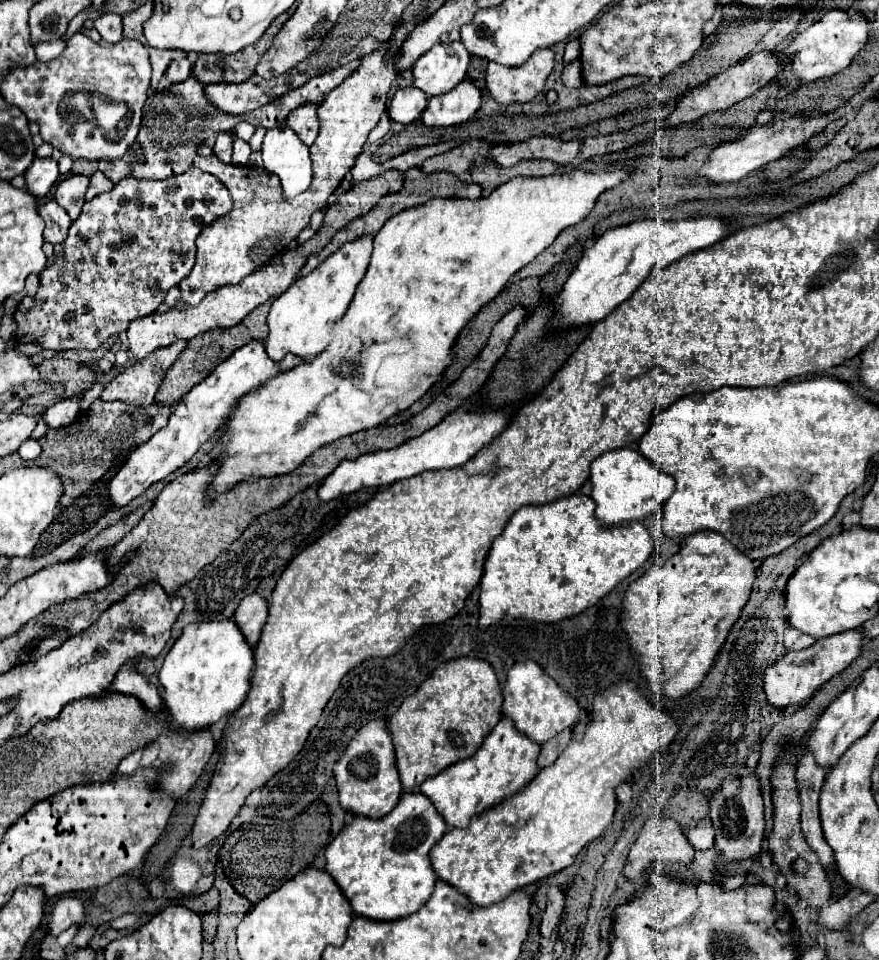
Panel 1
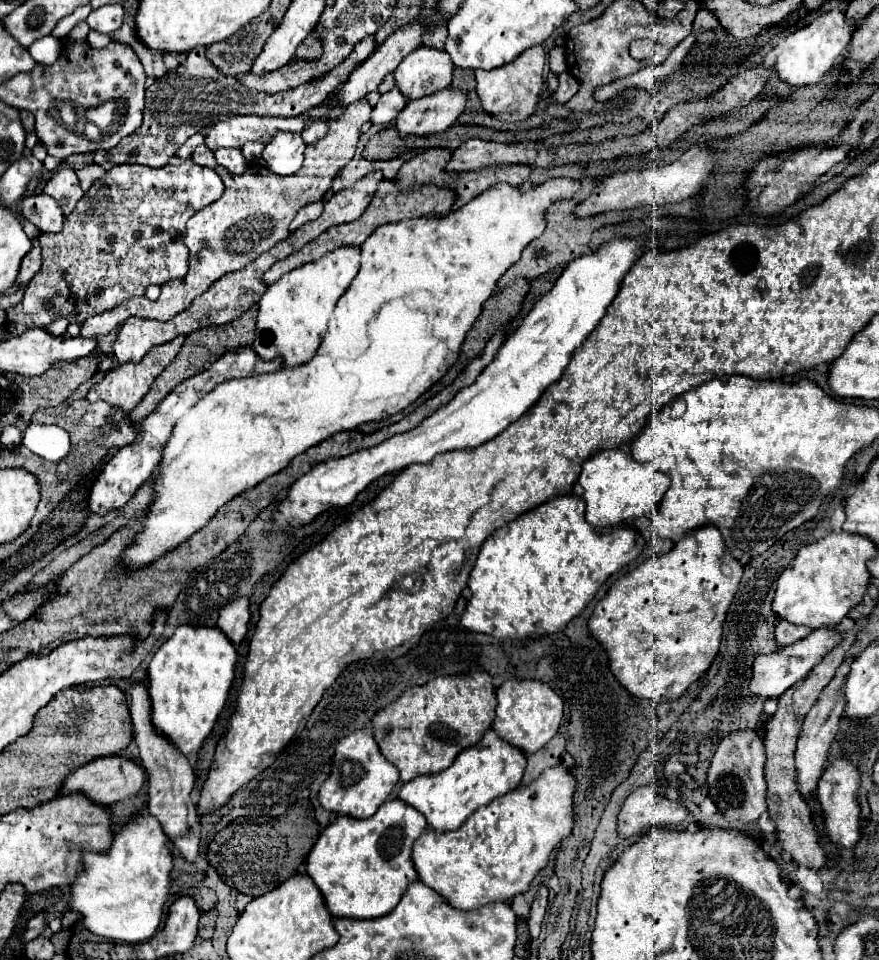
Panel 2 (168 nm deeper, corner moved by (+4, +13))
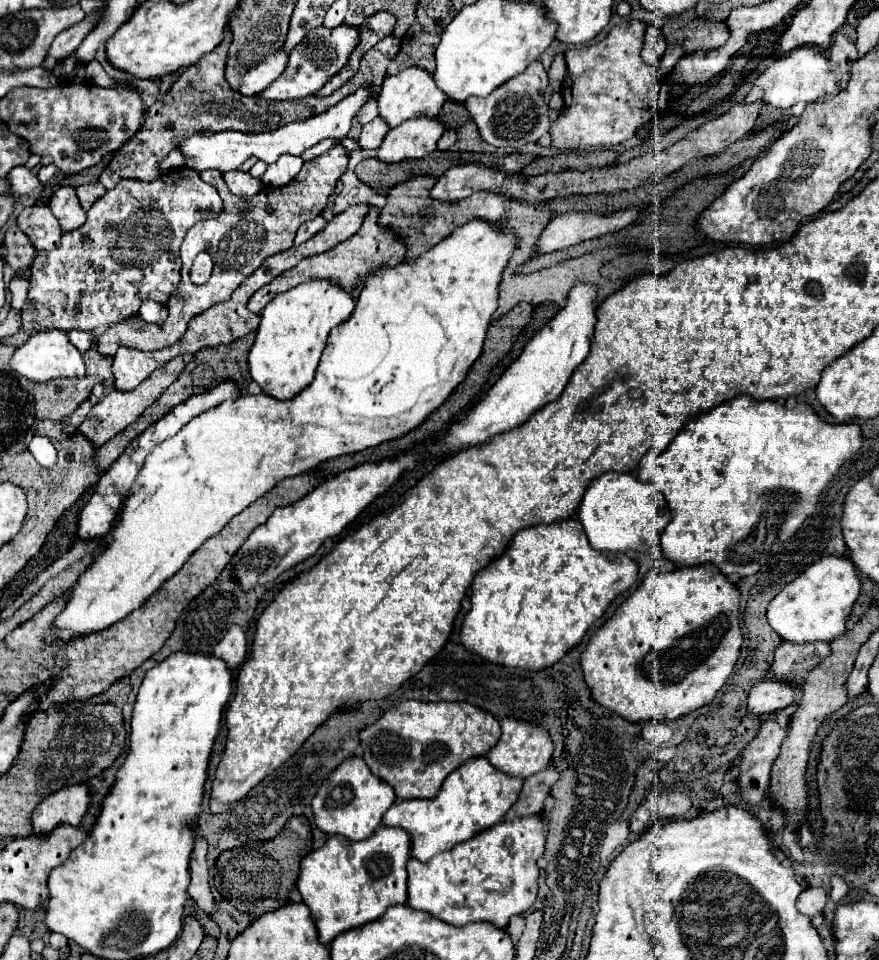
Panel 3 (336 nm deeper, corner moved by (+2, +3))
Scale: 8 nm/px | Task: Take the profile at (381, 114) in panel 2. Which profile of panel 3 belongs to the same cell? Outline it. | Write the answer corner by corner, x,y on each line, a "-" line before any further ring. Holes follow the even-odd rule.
374,118
370,124
366,124
360,132
360,138
358,138
358,144
362,150
372,150
372,148
378,148
386,136
388,128
386,124
380,120
380,118

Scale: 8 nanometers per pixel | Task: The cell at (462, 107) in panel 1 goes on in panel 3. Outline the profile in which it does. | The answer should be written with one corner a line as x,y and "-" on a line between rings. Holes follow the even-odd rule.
438,118
406,120
386,134
376,158
386,164
424,158
426,154
436,150
436,142
444,134
444,130
446,128

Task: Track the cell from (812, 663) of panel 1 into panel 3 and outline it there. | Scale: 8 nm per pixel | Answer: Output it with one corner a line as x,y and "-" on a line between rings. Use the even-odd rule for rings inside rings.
774,678
760,680
748,696
748,712
754,716
764,716
782,710
796,700
796,692
798,690
794,690
786,682

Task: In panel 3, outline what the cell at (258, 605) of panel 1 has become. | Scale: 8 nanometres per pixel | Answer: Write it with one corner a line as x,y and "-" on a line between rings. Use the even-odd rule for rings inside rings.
232,626
226,636
216,644
216,648
212,650
212,656
224,660
228,664
228,668
236,668
248,652
248,644
246,644
246,634
240,626

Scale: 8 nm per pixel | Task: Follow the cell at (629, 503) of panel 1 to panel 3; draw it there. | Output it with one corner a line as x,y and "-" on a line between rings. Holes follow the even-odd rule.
606,472
588,486
578,518
590,546
598,552
652,552
656,560
662,557
660,536
668,526
670,510
654,484
644,484
632,474

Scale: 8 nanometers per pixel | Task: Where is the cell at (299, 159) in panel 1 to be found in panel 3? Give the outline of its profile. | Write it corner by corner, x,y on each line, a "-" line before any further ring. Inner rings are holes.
284,154
284,156
280,156
280,160
276,160
274,164
268,164
268,168
266,168
264,176
262,176
262,182
264,182
266,186
274,186
274,188
284,186
284,184
290,184
290,182
298,176
302,164
304,164
304,162
302,162
300,156

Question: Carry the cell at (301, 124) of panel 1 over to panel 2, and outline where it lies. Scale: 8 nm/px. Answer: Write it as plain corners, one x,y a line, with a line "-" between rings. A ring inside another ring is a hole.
310,122
310,126
306,126
306,130
302,130
302,138
306,144
316,142
324,134
326,134
326,122

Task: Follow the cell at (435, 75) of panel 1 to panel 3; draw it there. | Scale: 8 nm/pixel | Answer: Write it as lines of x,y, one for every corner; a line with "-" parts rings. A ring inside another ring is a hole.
406,68
394,76
386,76
382,90
378,94
378,116
388,124
388,128
396,128
404,120
422,116
422,118
436,118
446,96
438,90
432,74
422,68

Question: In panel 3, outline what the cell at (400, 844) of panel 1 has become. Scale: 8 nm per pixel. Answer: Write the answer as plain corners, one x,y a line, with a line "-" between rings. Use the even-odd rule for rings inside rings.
386,826
360,842
330,836
322,848
310,852
302,860
296,886
302,902
310,908
320,944
330,944
340,932
380,918
394,904
406,904
408,858
410,836
400,828

